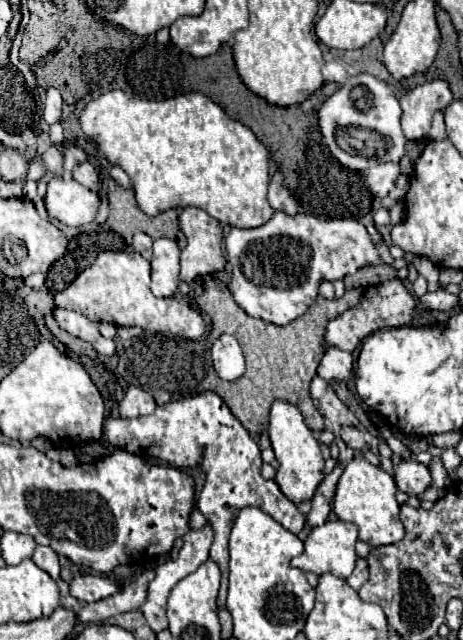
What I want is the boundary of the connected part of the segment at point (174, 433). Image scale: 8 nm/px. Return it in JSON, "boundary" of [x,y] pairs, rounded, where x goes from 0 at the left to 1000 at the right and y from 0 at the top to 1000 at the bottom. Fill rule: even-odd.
{"boundary":[[[436,613],[415,622],[337,634],[333,647],[324,650],[298,650],[281,656],[233,653],[225,663],[225,678],[246,697],[285,709],[298,709],[302,700],[311,709],[337,713],[371,728],[436,725],[445,738],[445,753],[428,772],[428,794],[462,828],[454,872],[475,884],[479,894],[479,913],[467,938],[471,950],[484,947],[492,925],[492,838],[505,809],[523,794],[553,791],[570,797],[631,834],[644,834],[661,819],[661,809],[644,800],[639,788],[605,769],[600,756],[592,750],[566,747],[566,716],[557,694],[540,684],[531,669],[467,613]]]}

